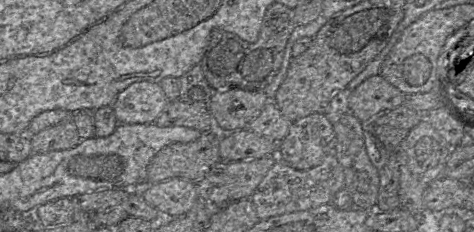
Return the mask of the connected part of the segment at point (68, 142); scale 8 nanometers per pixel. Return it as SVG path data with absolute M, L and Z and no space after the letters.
M72 119L53 125L30 136L33 153L74 148L82 138Z

